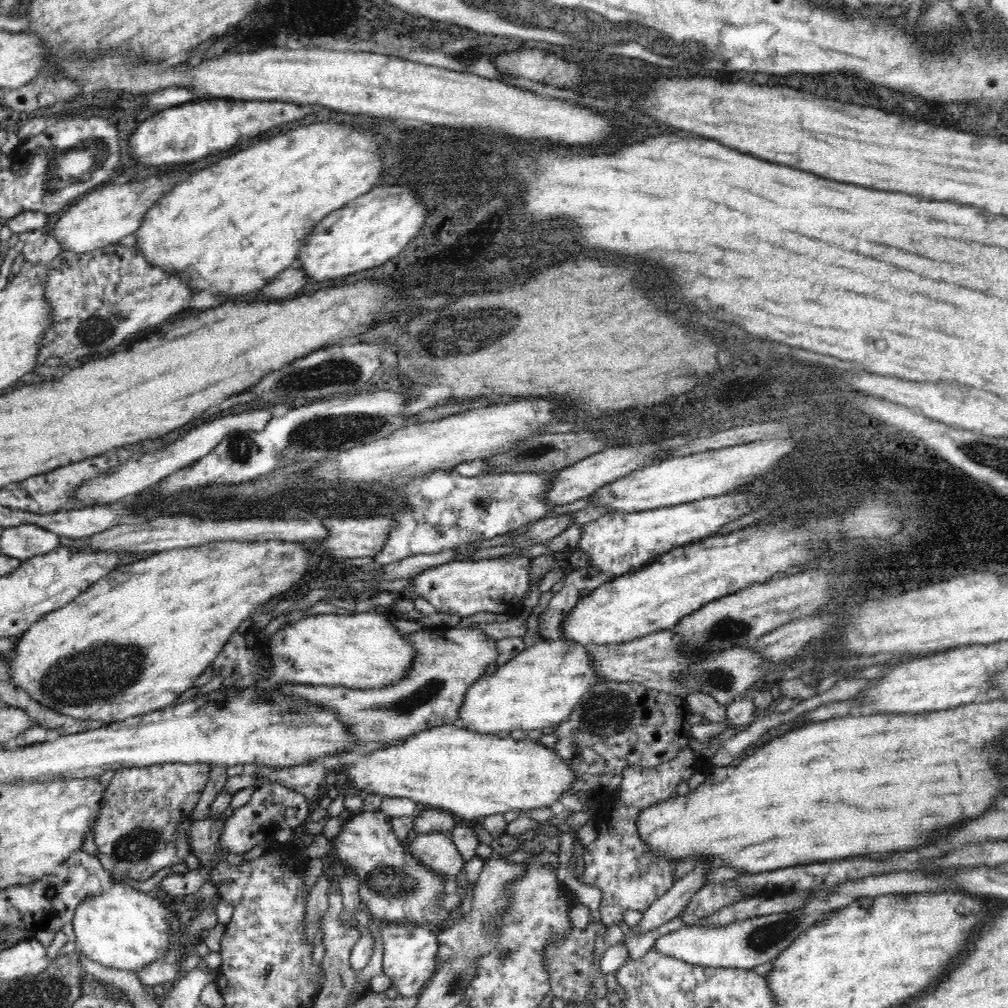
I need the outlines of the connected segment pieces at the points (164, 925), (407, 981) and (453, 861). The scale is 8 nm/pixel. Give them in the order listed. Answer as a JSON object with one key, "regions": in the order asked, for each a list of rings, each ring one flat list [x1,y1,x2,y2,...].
{"regions":[[[112,880,105,891,87,897,75,910,73,932,78,948,90,960,106,967,132,971,150,989,156,984,173,983,178,978,180,971,176,961,163,959,170,934,174,933,170,927,172,913,153,893,146,894,127,883]],[[389,922,380,930,380,941,384,948,383,974,391,978,391,986,394,986,401,996,420,995,439,966,437,950,440,944,437,932,430,930,428,925]],[[446,833,418,834,408,844,411,855,445,880,457,880,465,865,464,857]]]}

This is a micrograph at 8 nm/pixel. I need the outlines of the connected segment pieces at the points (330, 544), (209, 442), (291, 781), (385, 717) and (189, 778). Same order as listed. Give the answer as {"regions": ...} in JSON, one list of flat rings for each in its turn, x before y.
{"regions":[[[380,515,373,517,324,517,321,521,324,526,327,526,328,536,320,540,318,544,326,554,335,559,373,557,383,549,385,540,395,525,392,518]],[[270,408,270,410,252,410,252,412,242,412,240,414,226,415,219,419,213,420,210,424,198,426,192,432,184,432,175,443,165,444,162,449,157,451,146,451,144,456,138,458,130,458,124,464,120,464,118,468,112,470,112,474,94,478,84,482,82,486,76,488,74,500,76,504,82,501,84,506,92,506,93,504,116,503,122,499,135,496,146,489,156,485,164,477,170,476,172,473,178,472,186,466,192,466,197,460,204,458,217,444,230,434,236,432,262,432,262,429,268,424,268,421,276,414,283,413,284,410,293,408]],[[310,763,302,766,288,766,288,768,271,768,259,766,257,778,264,782,277,782,286,788,299,792,307,797,309,802,317,802,318,787,324,782,324,776,329,771,322,763]],[[473,627,426,628,404,636,412,643,416,658,412,670,392,686,355,690,344,686,282,684,282,691,292,701,306,701,331,710,349,726,351,738,358,743,388,742,405,738,438,725,453,725,466,690,485,671,496,666,498,639]],[[180,763,152,764,150,768,134,767,116,771,113,778,107,784,104,794,101,796,101,807,91,824,91,835,93,836,93,842,95,842,96,846,99,848,99,852,107,854,112,859,112,862,114,862,113,876,124,874,124,876,128,876,128,878,132,878,132,880,144,882,144,880,152,878,152,876,154,876,158,870,162,870,162,868,171,868,174,864,185,862,186,856,192,853,187,835,188,829,191,827,191,822,195,821,192,819,192,810,194,810,196,803,200,800,200,795,206,786,210,771,211,770,208,770,206,767,187,767]]]}

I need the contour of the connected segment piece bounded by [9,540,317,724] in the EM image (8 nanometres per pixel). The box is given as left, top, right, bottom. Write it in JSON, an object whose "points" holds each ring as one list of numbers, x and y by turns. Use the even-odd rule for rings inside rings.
{"points":[[214,540,214,542,206,542,206,544,200,544,196,547,173,548,172,550,157,552,126,566,118,566,109,575,97,580,86,592,77,596,71,603,41,616,38,622,34,622,28,631,20,636,20,640,16,644,16,652,14,652,12,662,10,662,9,676,11,676,11,681,16,687,26,691,36,703,50,704,52,710,76,720,90,720,91,722,101,720,101,722,109,724,172,705,176,698,194,686,196,678,212,665,216,656,220,654,220,650,230,640,230,636,238,630,248,616,255,612,256,608,268,604,274,596,288,592,304,576,306,569,317,562,316,553,311,553,313,547,313,543,282,542,281,540,266,540,266,542],[124,573,126,573,126,581,120,582]]}

